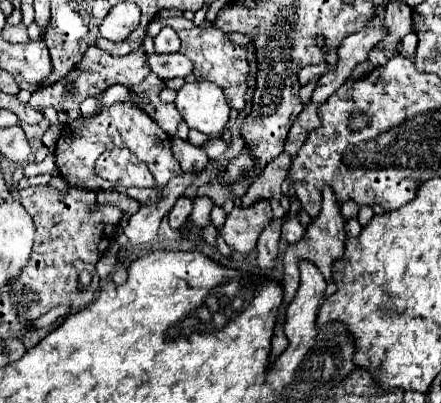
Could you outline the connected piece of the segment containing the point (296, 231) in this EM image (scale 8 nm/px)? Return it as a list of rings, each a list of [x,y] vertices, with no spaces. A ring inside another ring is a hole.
[[[289,213],[287,219],[285,219],[285,225],[283,225],[283,237],[289,241],[289,243],[297,243],[301,241],[305,235],[305,227],[299,223],[297,215]]]

